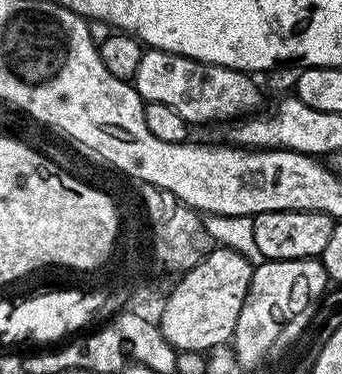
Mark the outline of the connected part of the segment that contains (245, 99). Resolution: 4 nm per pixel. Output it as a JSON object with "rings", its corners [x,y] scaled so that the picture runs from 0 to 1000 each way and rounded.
{"rings":[[[430,128],[412,150],[412,171],[401,171],[389,227],[421,273],[485,278],[488,286],[509,289],[550,332],[570,334],[573,326],[594,337],[602,326],[675,332],[743,307],[760,291],[754,283],[766,278],[769,262],[734,209],[743,206],[708,187]]]}

